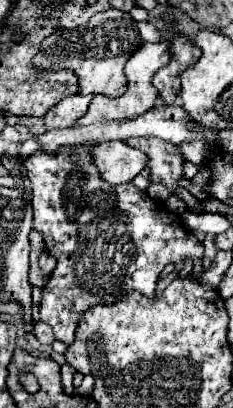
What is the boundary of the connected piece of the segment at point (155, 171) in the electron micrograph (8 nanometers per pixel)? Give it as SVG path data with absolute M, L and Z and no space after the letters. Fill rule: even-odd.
M137 137L127 141L131 147L137 147L147 155L147 169L151 183L163 183L175 187L183 179L183 159L175 145L159 137Z

